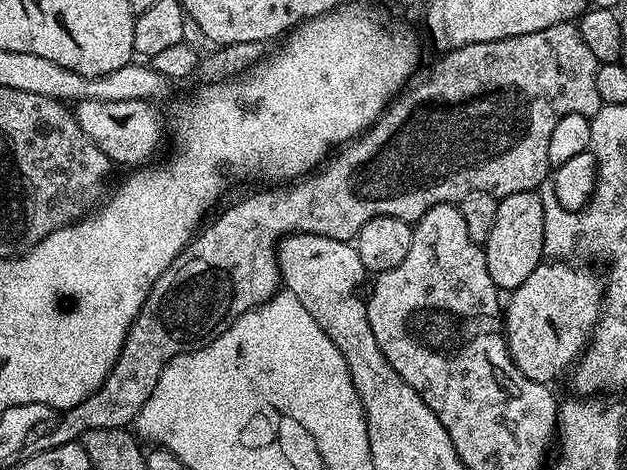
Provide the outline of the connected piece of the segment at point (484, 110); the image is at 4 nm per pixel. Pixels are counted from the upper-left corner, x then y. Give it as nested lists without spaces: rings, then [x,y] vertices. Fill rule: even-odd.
[[[575,23],[545,27],[545,31],[533,31],[529,35],[513,35],[513,39],[497,39],[493,43],[469,43],[465,47],[452,49],[451,52],[442,54],[438,59],[440,61],[432,67],[431,74],[420,85],[408,84],[367,132],[356,137],[355,140],[347,142],[314,173],[288,184],[286,187],[265,187],[267,189],[261,193],[255,193],[252,197],[247,197],[244,201],[229,206],[212,225],[210,223],[204,224],[199,232],[191,238],[190,243],[179,252],[179,257],[173,259],[173,263],[169,263],[169,267],[165,267],[165,271],[159,276],[157,283],[153,283],[137,319],[133,319],[133,323],[129,327],[127,338],[121,347],[121,355],[115,366],[109,371],[105,383],[101,383],[101,387],[93,395],[89,395],[89,399],[77,403],[72,409],[62,410],[59,422],[53,431],[32,438],[26,445],[26,452],[28,454],[40,453],[41,451],[49,451],[49,447],[61,447],[61,443],[79,441],[85,435],[85,431],[90,429],[127,429],[134,422],[141,407],[145,407],[153,387],[157,387],[161,371],[174,357],[189,351],[197,351],[201,347],[213,343],[213,339],[225,335],[225,331],[229,331],[229,327],[233,327],[233,323],[237,323],[237,319],[241,319],[241,315],[245,315],[258,305],[265,304],[270,297],[280,292],[281,278],[279,276],[277,246],[282,238],[293,233],[308,233],[338,241],[354,242],[361,227],[365,227],[365,223],[369,223],[369,219],[392,217],[414,223],[421,220],[435,205],[456,204],[473,191],[485,191],[489,195],[500,198],[538,190],[539,186],[544,184],[549,177],[547,156],[549,137],[553,133],[553,127],[556,127],[557,123],[565,118],[565,115],[595,117],[597,111],[604,106],[601,95],[597,95],[597,71],[600,63],[593,55],[593,51],[589,51],[589,43],[585,43],[585,39],[581,39],[579,26]]]

